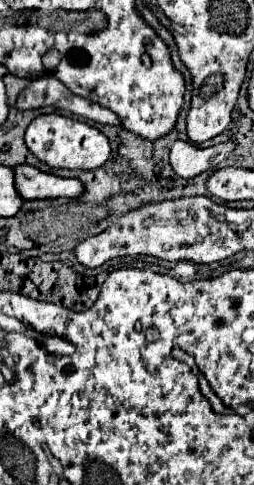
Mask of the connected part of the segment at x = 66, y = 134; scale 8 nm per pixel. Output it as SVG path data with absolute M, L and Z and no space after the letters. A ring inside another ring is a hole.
M49 113L49 115L39 115L37 119L31 121L25 133L25 143L29 151L49 167L65 167L65 169L97 169L101 167L109 155L111 155L111 145L109 139L97 129L91 127L83 121L59 115L59 113Z

